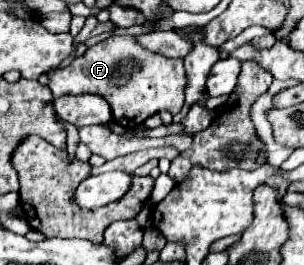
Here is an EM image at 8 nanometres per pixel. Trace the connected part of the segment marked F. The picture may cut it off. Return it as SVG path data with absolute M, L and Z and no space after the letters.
M110 36L88 48L82 56L66 68L48 70L50 90L54 96L64 94L98 94L110 108L114 122L124 128L140 126L146 118L166 110L178 114L184 106L184 64L182 58L164 58L160 54L148 52L132 36Z

